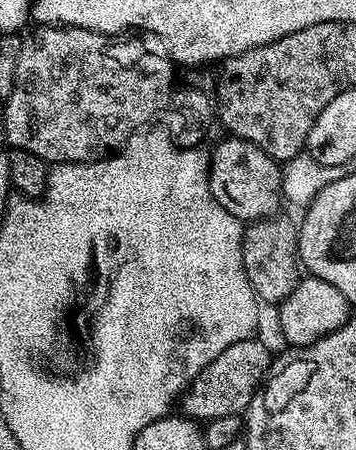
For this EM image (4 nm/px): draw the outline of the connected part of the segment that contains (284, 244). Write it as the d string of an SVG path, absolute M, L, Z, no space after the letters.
M285 214L269 216L266 220L255 220L239 236L243 250L243 270L253 287L253 293L262 305L280 305L291 294L299 279L299 257L297 254L298 225Z

